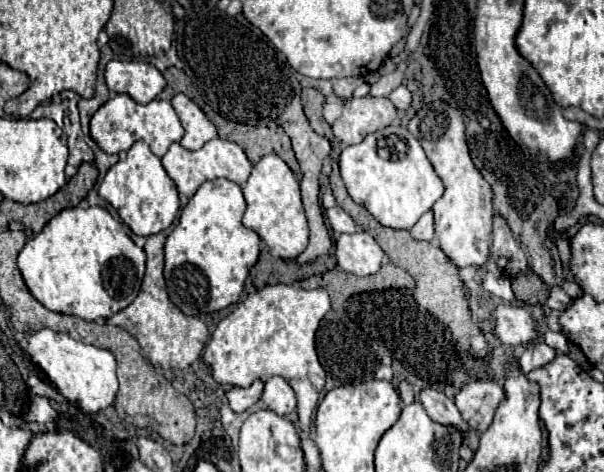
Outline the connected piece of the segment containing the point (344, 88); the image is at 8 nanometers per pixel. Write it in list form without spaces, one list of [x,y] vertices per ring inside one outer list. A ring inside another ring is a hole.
[[[357,76],[357,78],[339,78],[335,82],[335,94],[347,100],[359,84],[363,84],[363,78],[361,76]]]

